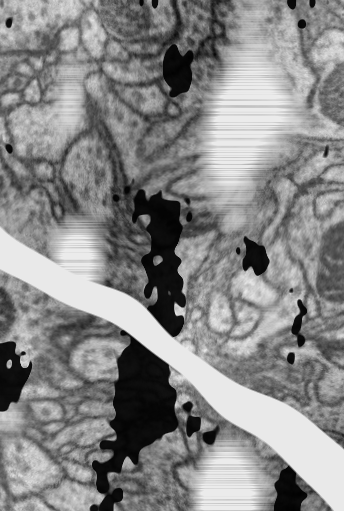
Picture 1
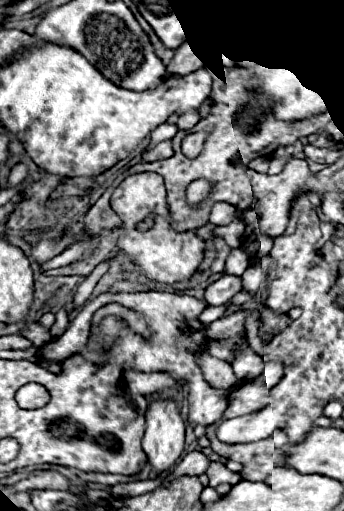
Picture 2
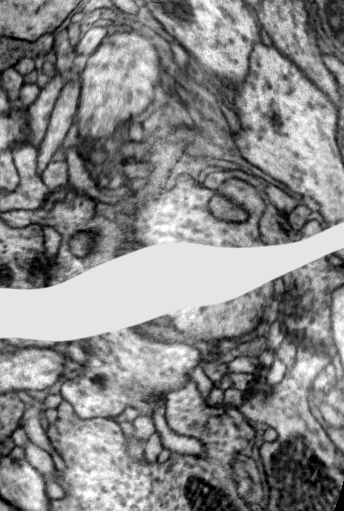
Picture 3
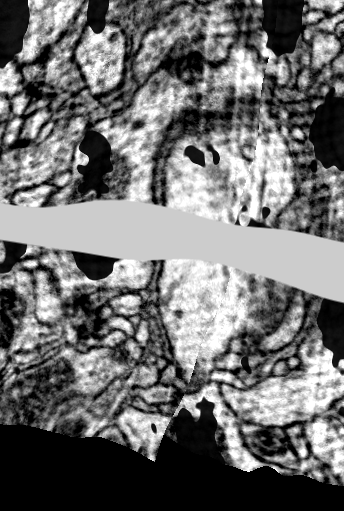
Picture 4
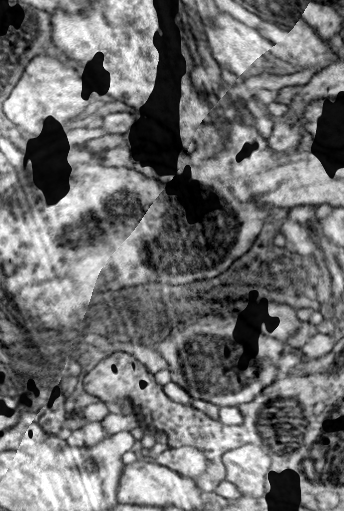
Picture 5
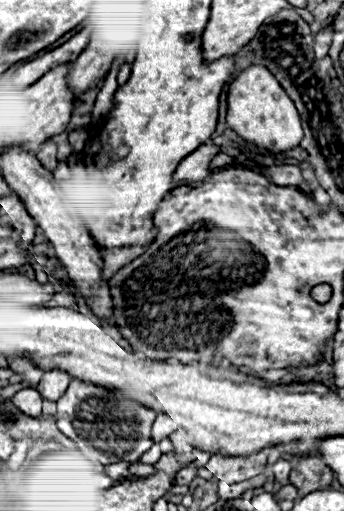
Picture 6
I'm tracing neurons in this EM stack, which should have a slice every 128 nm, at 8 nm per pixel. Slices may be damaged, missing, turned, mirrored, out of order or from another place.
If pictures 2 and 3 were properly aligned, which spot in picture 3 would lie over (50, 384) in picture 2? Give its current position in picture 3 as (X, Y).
(30, 227)

